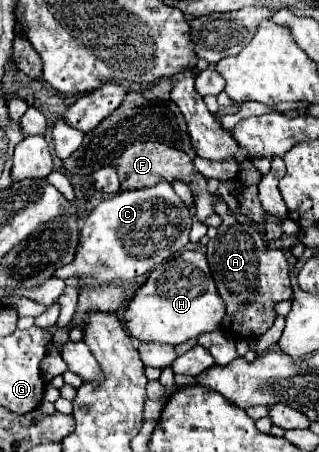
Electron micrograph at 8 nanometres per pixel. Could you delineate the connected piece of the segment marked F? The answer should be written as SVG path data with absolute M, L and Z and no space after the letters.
M136 142L128 150L124 150L124 154L120 158L116 158L112 164L118 170L118 178L120 178L120 184L122 184L124 190L136 190L136 188L154 186L160 180L174 182L176 178L180 178L190 186L192 192L196 192L196 218L202 222L214 212L214 208L212 208L214 198L206 192L206 178L200 172L196 172L192 160L182 150L170 148L170 146L158 144L158 142Z

